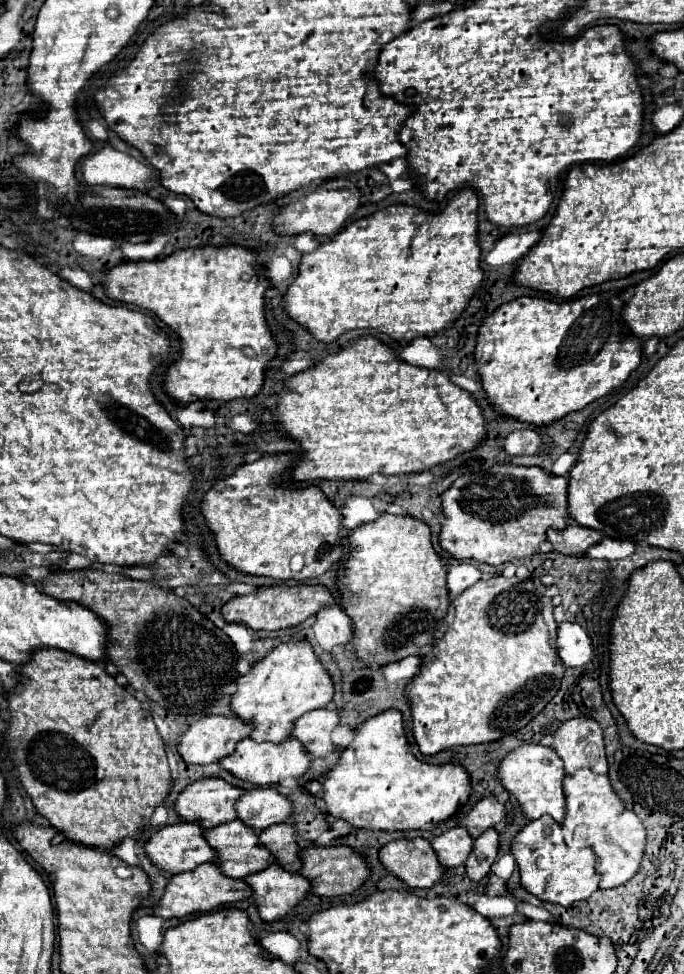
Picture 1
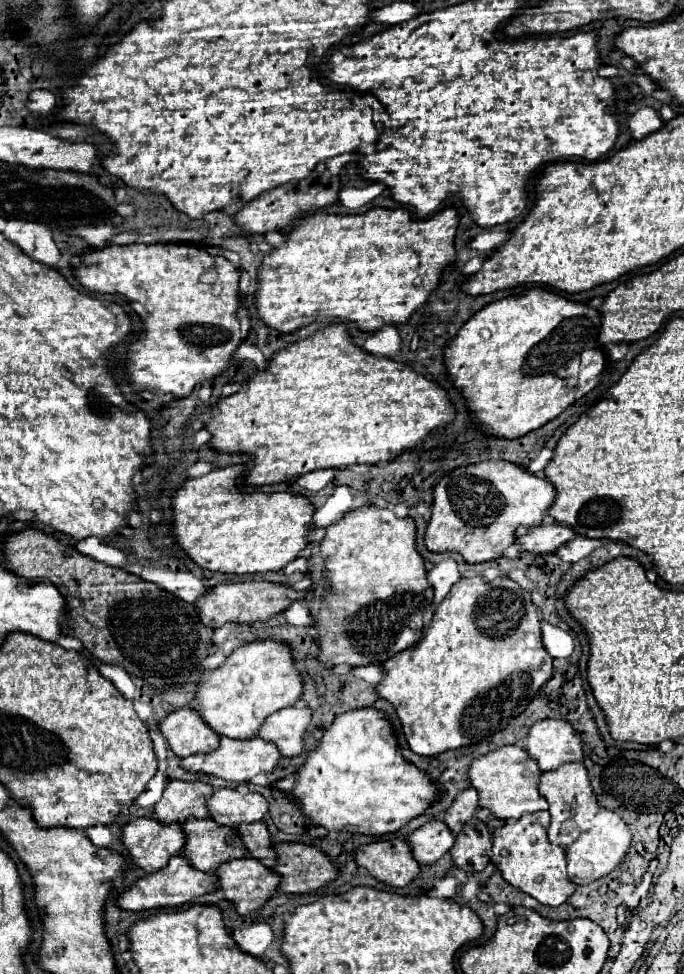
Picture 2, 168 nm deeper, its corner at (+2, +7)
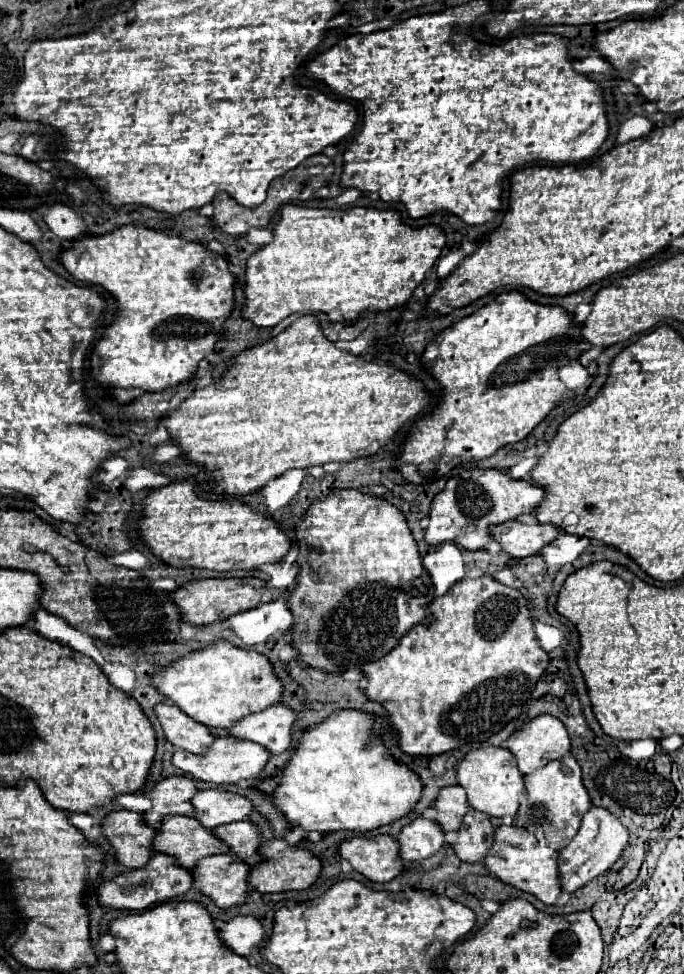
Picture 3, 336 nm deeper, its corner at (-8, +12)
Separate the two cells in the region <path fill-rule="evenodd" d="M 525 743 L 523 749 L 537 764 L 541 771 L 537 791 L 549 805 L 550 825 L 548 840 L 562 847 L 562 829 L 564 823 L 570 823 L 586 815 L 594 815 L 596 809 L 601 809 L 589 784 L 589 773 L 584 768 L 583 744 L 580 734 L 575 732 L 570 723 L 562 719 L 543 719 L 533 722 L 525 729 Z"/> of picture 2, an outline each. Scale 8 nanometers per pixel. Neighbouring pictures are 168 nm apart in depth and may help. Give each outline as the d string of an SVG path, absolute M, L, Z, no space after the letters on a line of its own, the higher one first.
M543 719L525 729L523 749L541 772L558 769L563 763L582 762L580 734L562 719Z
M581 762L563 763L558 769L541 772L537 791L544 797L549 805L550 825L548 827L548 840L562 847L562 829L564 823L570 823L586 815L594 815L596 809L601 809L589 784L589 773Z

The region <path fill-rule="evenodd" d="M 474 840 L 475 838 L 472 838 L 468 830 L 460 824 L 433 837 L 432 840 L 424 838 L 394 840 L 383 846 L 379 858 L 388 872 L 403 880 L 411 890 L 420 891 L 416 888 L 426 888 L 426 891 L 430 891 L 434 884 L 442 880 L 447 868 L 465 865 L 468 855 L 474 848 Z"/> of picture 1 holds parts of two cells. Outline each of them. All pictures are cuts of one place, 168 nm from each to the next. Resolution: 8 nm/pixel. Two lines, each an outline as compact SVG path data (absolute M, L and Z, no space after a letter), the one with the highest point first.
M460 824L433 837L429 842L436 851L440 864L447 869L465 865L468 855L474 848L474 840L475 838L472 838L468 830Z
M424 838L394 840L383 846L379 858L389 873L403 880L414 891L420 891L416 888L426 888L426 891L430 891L434 884L442 880L446 870L446 867L440 864L438 855L436 855L436 851L430 845L429 840Z

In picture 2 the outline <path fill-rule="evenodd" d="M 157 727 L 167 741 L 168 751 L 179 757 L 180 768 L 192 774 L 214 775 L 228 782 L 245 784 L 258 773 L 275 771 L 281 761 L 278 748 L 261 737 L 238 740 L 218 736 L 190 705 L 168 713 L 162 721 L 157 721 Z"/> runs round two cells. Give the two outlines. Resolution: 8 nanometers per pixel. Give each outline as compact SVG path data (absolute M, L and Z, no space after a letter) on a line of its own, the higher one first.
M190 705L168 713L157 721L157 727L167 741L168 751L179 758L210 753L219 745L220 736L201 721Z
M220 736L219 745L210 753L190 755L179 758L180 768L192 774L214 775L228 782L245 784L258 773L271 773L275 771L281 761L280 751L275 745L268 741L261 740L261 737L250 739L230 739Z

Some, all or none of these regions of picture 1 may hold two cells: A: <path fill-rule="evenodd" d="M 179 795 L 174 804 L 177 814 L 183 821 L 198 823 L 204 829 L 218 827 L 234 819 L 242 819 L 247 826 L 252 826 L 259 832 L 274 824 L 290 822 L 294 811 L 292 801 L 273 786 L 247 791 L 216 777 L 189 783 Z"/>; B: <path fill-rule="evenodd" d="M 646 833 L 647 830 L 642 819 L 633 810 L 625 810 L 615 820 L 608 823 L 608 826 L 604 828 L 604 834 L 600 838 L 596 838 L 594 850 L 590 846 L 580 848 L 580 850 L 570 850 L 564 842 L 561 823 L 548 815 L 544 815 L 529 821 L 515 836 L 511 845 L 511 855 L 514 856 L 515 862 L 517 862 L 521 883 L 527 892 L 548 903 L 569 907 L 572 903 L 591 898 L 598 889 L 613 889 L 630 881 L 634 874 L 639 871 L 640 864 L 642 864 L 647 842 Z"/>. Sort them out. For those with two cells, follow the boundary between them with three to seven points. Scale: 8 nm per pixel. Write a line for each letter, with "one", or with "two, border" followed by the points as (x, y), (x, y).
A: two, border (246, 790), (235, 803), (235, 812), (238, 818)
B: two, border (594, 850), (597, 857), (596, 868), (600, 876), (598, 884), (600, 888)

